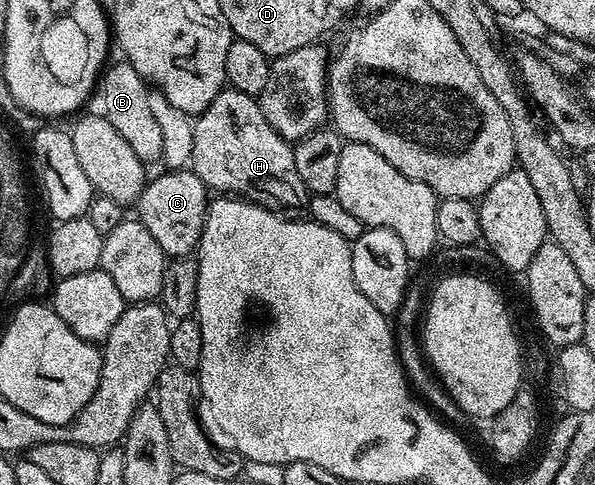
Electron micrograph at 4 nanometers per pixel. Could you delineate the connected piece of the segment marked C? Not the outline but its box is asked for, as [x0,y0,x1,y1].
[136,170,208,258]

